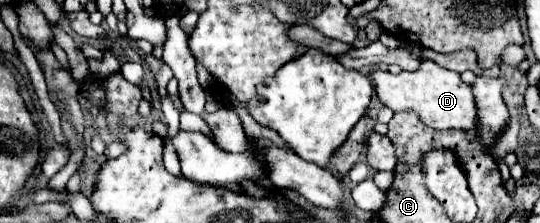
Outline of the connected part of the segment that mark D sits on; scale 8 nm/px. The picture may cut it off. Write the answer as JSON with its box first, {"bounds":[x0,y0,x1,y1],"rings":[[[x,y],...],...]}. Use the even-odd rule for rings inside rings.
{"bounds":[371,61,477,129],"rings":[[[423,61],[417,71],[401,71],[393,75],[389,71],[373,71],[371,73],[377,97],[393,111],[413,109],[421,115],[425,125],[433,129],[477,129],[477,105],[471,93],[471,87],[461,81],[459,73],[439,67],[433,61]]]}

